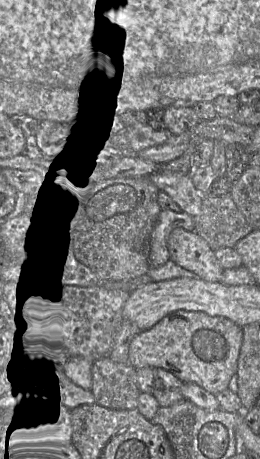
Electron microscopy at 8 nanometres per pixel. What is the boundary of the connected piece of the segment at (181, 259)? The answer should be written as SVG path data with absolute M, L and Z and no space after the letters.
M174 229L168 238L170 260L207 282L220 282L224 269L215 251L195 231Z

